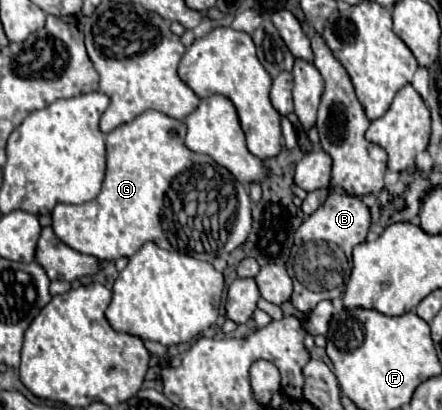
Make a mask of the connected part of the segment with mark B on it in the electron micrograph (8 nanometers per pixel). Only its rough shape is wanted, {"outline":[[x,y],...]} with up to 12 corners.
{"outline":[[331,192],[297,228],[295,246],[323,240],[345,256],[365,242],[369,208]]}

